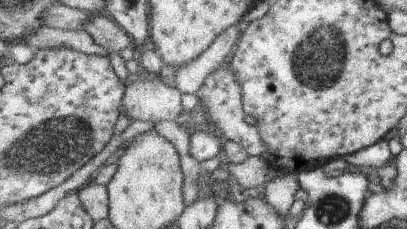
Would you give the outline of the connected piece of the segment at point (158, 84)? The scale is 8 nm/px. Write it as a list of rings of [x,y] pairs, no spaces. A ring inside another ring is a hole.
[[[157,79],[137,81],[127,86],[127,94],[122,101],[121,111],[131,117],[133,121],[158,121],[176,120],[184,111],[184,101],[181,101],[182,92],[174,86],[166,85]]]

